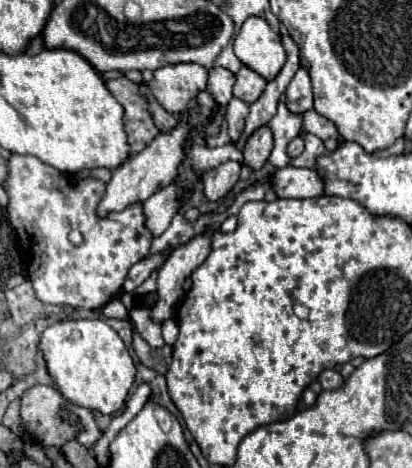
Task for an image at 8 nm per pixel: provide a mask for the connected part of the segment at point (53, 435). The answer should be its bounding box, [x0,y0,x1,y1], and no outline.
[22,385,76,447]

